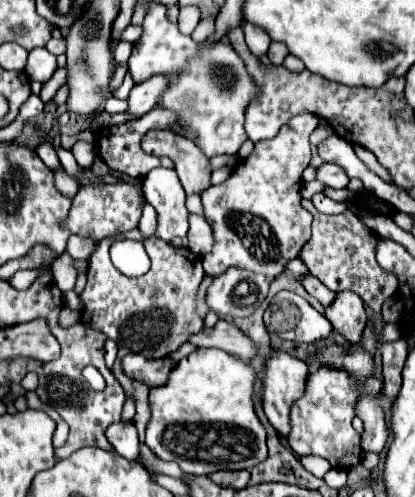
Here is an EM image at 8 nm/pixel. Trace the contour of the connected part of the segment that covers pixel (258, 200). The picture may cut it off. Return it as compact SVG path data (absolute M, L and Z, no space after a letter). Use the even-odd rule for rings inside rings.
M299 114L291 118L275 138L261 140L249 158L241 160L231 176L201 194L205 218L213 226L213 250L203 258L209 276L219 276L229 268L261 272L277 278L285 264L299 256L311 236L313 216L301 206L301 174L309 166L309 134L317 128L319 118Z

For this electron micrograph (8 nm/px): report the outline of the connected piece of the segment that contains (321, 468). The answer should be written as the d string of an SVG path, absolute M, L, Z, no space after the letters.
M303 456L303 458L299 458L299 462L305 466L307 472L311 472L311 474L317 476L317 478L323 478L325 472L331 468L329 462L325 462L325 460L319 458L319 456Z

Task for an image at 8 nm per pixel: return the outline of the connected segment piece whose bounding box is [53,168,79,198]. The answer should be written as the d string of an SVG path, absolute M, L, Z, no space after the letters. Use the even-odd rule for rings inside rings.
M63 168L55 170L53 174L55 174L55 188L59 188L61 194L73 198L73 196L77 194L77 190L79 190L79 184L77 184L77 182L75 182Z

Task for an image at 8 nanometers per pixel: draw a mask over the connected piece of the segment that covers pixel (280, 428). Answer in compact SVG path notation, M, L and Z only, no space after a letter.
M273 350L263 380L263 408L279 436L289 436L291 406L305 394L309 366L285 352Z

